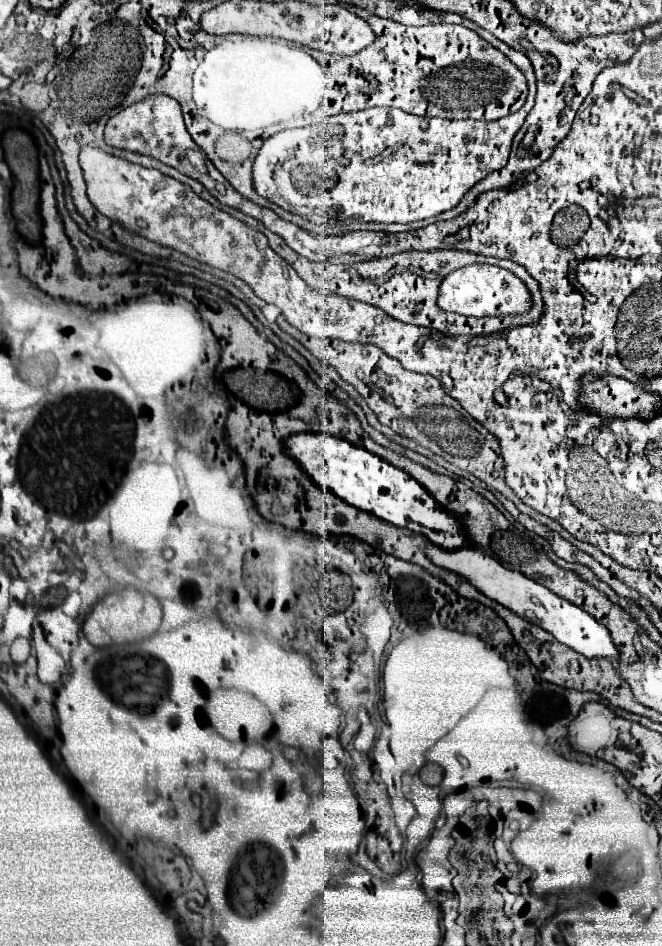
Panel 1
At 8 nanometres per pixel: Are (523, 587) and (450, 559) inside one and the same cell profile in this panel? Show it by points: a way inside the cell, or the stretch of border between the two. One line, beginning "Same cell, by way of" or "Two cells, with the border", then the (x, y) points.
Same cell, by way of (486, 581)

